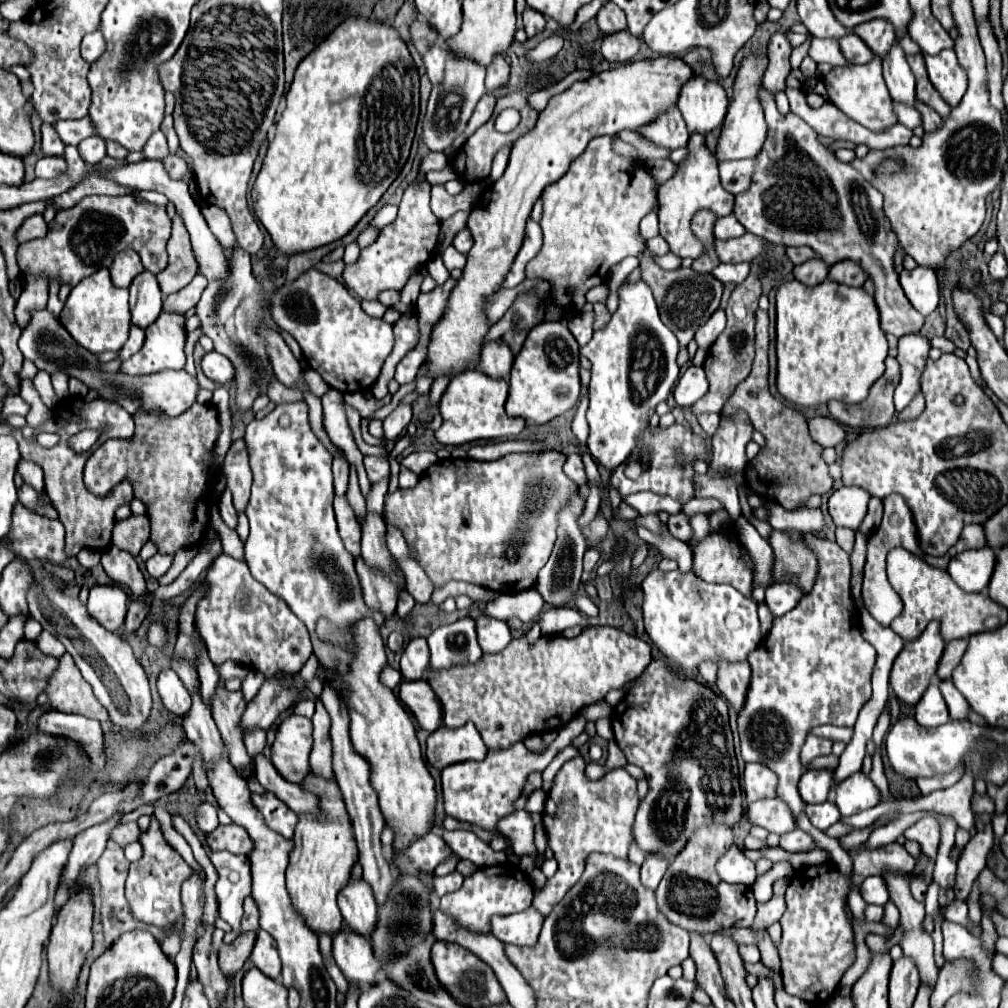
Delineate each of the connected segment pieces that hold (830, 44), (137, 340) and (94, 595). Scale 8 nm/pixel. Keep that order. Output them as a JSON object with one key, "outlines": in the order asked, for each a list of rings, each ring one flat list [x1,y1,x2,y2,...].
{"outlines":[[[813,38,809,56,819,64,821,62,827,62,831,66,847,66,849,64,839,48,839,40,835,40,835,38]],[[133,324,133,326,131,326,131,334,129,334,129,340,127,340,127,342,125,342,125,346,121,348,119,358,121,358,121,360,129,360,135,352,139,352,139,350,141,350,143,340,145,340,145,330]],[[97,584,89,592,87,610,103,624,107,630,117,632,121,630,127,614,129,596,117,584]]]}

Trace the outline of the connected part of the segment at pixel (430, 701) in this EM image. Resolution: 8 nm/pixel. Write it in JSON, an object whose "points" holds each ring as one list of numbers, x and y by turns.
{"points":[[427,680,403,682,399,688,399,698,407,704,423,730,435,732,443,724,441,704]]}

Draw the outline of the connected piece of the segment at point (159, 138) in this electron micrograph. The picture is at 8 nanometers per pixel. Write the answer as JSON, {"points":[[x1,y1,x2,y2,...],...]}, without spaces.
{"points":[[157,130,149,136,147,144,143,146,143,154,145,154,145,158,155,158,155,160,163,160,169,154,167,140,165,140,165,134,161,130]]}

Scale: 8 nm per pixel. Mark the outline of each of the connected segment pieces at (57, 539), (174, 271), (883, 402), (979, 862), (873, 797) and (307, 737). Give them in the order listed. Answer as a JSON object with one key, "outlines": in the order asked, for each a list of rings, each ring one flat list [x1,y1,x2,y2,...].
{"outlines":[[[15,504,13,512,13,550,23,558,39,558,63,564,63,538,65,530,59,520,49,520,31,514,23,504]],[[179,214,173,218,173,234,167,244,169,252,169,264,163,272,157,274,157,282,161,286,163,296,175,294,181,288,185,288,193,280,193,266,195,260,191,260,191,242,187,236,187,230,183,226,183,220]],[[895,358,885,360,883,376,871,386,869,396,859,404,845,404,839,400,831,400,827,404,831,416,857,430,873,430,887,426,895,416,893,392,901,380,901,366]],[[991,826,985,828,985,832,975,834,969,844,965,846,959,862,957,862,957,882,953,886,957,900,967,900,973,880,979,876,979,872,987,864,987,854,993,846,993,830]],[[857,772,835,786,835,804,841,816,853,816,861,810,879,804,879,790,869,780,869,776]],[[291,714,277,728,275,742,271,746,271,762,285,780,301,784,311,772,311,746,311,720]]]}

